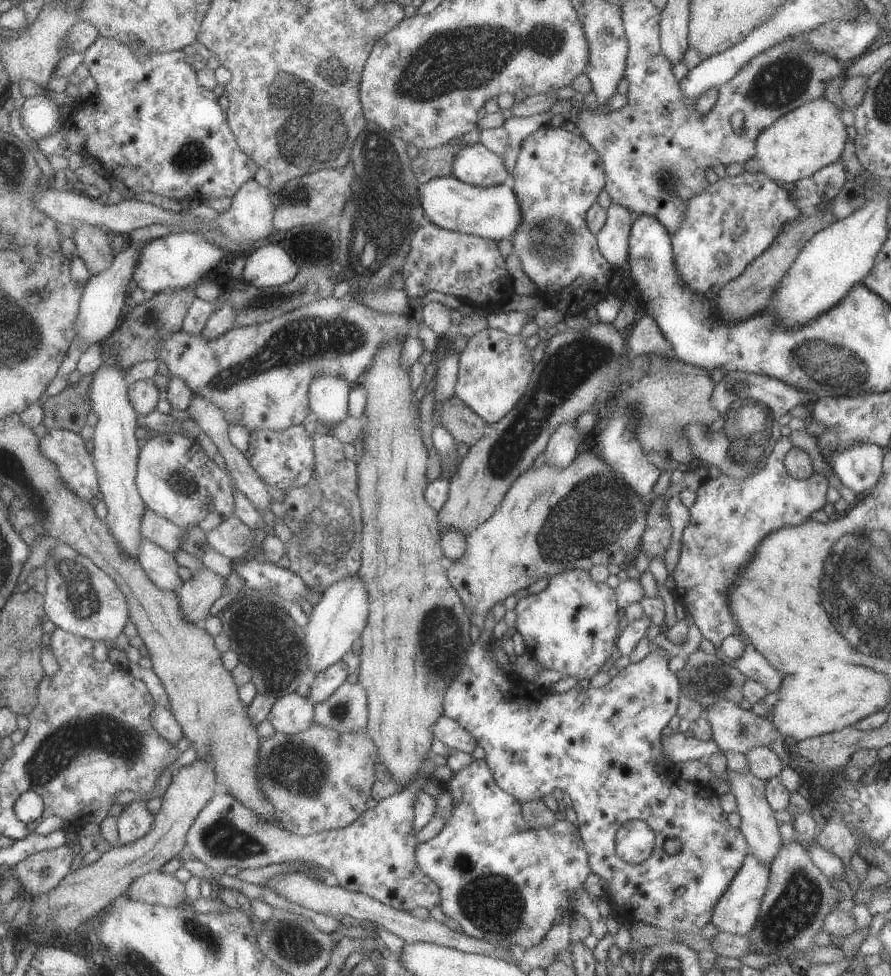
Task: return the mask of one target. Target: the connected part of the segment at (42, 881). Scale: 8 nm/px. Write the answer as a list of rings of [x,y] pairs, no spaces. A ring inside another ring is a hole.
[[[69,846],[42,851],[29,856],[15,871],[30,898],[35,898],[51,893],[61,880],[73,872],[75,852]]]

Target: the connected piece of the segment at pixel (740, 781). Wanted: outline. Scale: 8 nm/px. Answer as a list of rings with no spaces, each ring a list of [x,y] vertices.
[[[748,771],[745,774],[727,773],[727,780],[731,795],[736,799],[736,812],[740,817],[739,831],[743,834],[751,856],[757,858],[761,864],[770,864],[781,848],[781,836],[778,832],[779,822],[772,816],[772,809],[764,798],[765,781],[757,779]]]

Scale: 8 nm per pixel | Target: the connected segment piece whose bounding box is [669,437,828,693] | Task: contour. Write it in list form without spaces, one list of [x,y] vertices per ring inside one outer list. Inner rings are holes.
[[[780,437],[765,460],[765,468],[757,470],[755,474],[741,480],[733,480],[725,474],[713,480],[701,480],[695,502],[688,509],[689,522],[683,528],[679,559],[673,568],[683,573],[672,576],[669,584],[675,597],[682,603],[684,611],[693,619],[702,638],[713,645],[714,655],[724,664],[735,668],[746,679],[759,682],[768,693],[777,691],[782,676],[757,653],[733,620],[727,604],[727,588],[735,580],[739,570],[755,556],[757,546],[766,535],[783,527],[803,524],[814,511],[820,510],[826,504],[826,470],[814,473],[804,480],[791,478],[785,472],[783,463],[785,452],[791,448],[788,437]],[[731,634],[738,635],[744,647],[743,654],[736,660],[725,657],[719,648],[721,641]]]

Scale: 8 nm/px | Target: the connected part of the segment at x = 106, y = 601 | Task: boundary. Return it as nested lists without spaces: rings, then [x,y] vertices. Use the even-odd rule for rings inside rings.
[[[57,541],[57,545],[51,549],[46,556],[44,568],[47,571],[44,580],[46,591],[44,594],[47,618],[65,631],[71,632],[82,638],[90,639],[92,642],[105,640],[113,644],[125,630],[127,622],[130,621],[129,602],[127,596],[121,591],[117,582],[104,572],[93,560],[81,555],[73,546],[65,542]]]

